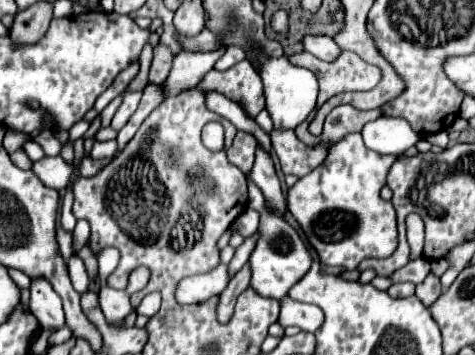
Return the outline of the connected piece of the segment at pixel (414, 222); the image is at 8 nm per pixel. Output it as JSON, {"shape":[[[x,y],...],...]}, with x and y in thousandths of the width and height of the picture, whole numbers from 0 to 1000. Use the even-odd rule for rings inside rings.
{"shape":[[[863,600],[855,614],[857,676],[863,690],[861,735],[874,735],[888,718],[895,682],[895,639],[886,608],[878,600]]]}

